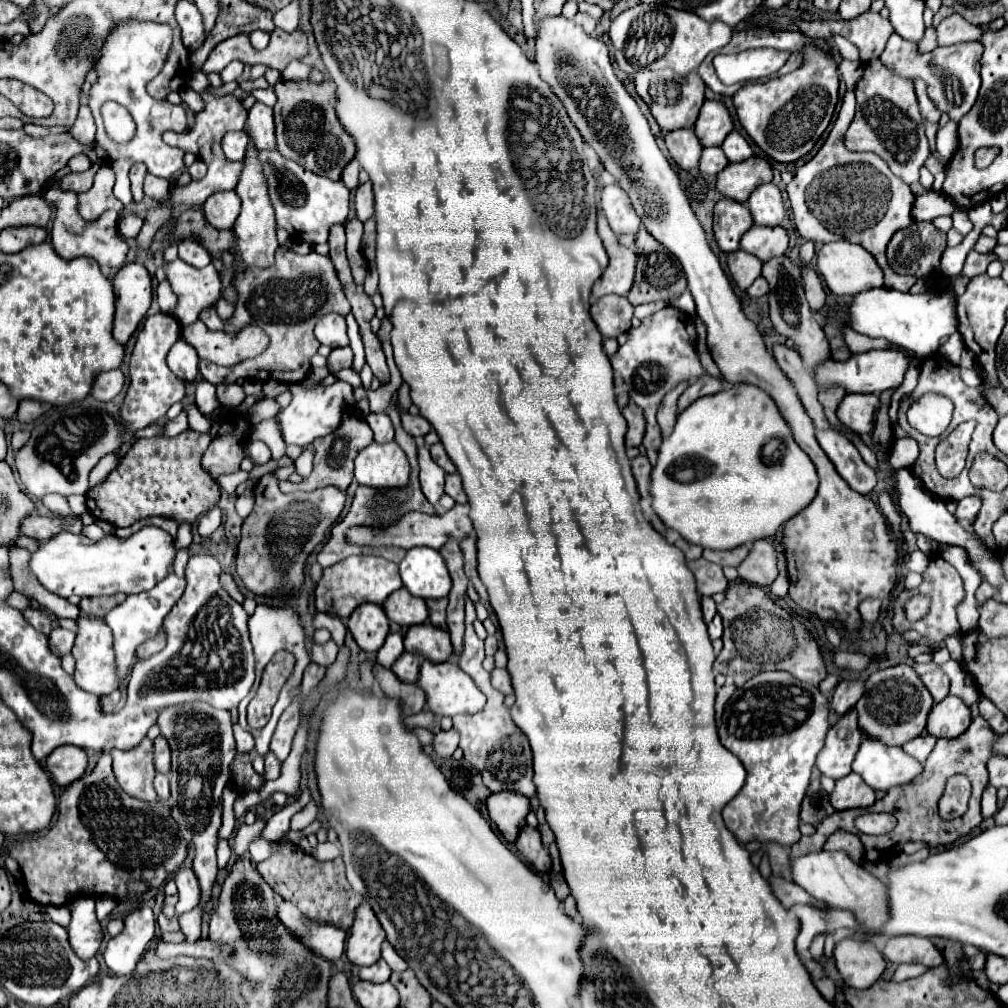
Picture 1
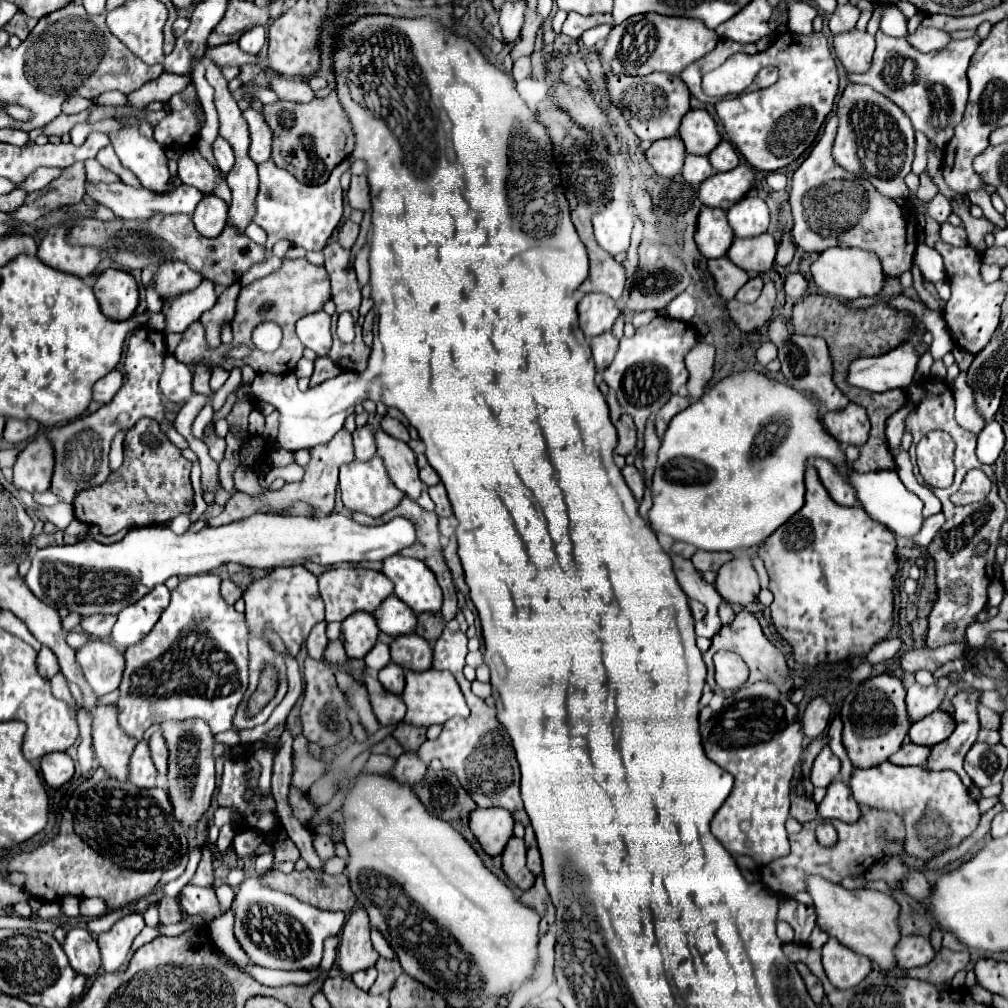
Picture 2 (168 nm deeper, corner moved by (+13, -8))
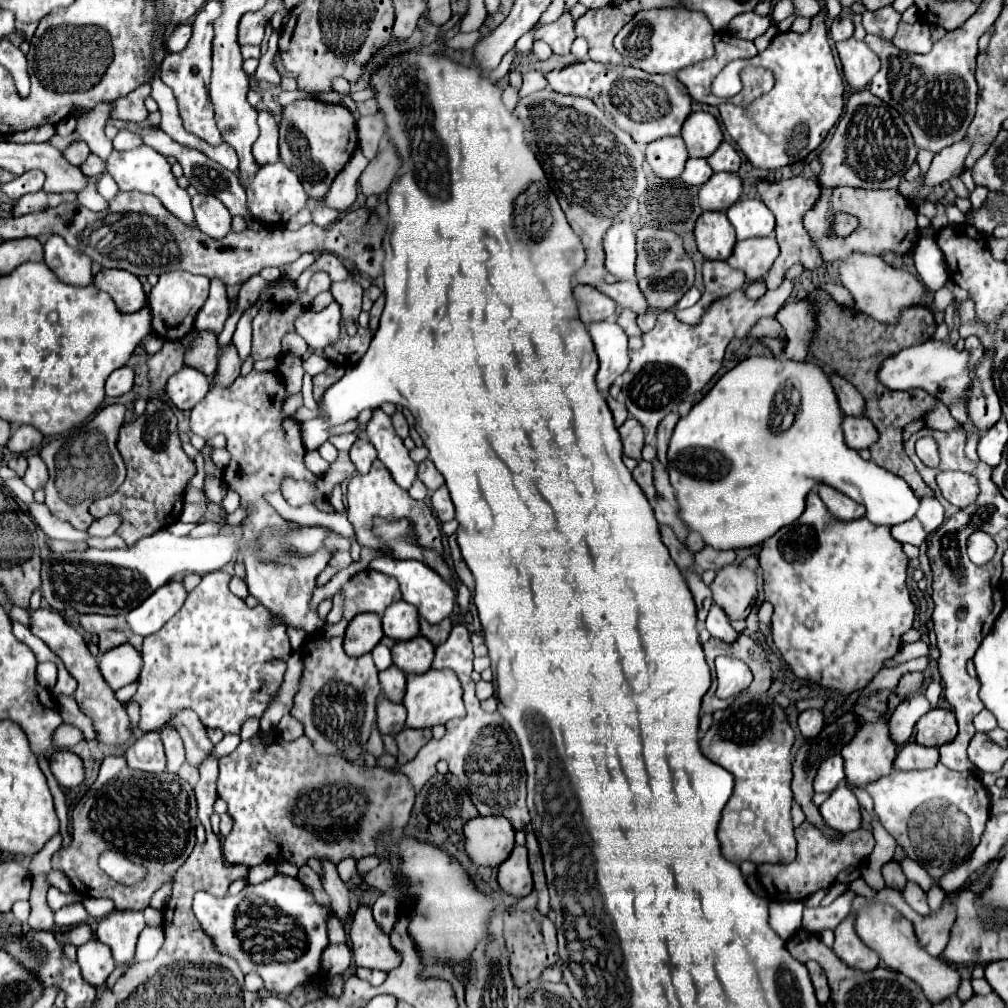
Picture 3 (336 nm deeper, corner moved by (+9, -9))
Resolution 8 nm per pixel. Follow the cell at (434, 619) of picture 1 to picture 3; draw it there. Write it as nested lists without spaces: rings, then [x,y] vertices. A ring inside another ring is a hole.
[[[420,619],[420,633],[422,633],[426,639],[430,639],[434,645],[444,643],[444,641],[448,639],[448,635],[450,635],[450,629],[452,629],[450,619],[444,619],[444,621],[436,623],[436,625],[428,623],[426,619]]]

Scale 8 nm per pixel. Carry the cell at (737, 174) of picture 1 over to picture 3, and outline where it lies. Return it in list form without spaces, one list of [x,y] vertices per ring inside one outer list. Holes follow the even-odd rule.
[[[714,173],[698,193],[704,211],[726,211],[742,195],[742,179],[738,173]]]

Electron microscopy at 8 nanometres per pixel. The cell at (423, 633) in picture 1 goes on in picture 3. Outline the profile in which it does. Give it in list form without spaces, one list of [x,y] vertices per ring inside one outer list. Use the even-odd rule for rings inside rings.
[[[422,635],[410,641],[398,641],[392,647],[392,659],[394,665],[404,673],[424,673],[432,667],[434,645]]]

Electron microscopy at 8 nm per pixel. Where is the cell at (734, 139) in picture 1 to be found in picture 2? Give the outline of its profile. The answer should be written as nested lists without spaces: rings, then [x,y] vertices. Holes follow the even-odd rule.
[[[720,142],[710,154],[708,154],[708,160],[712,164],[712,168],[716,172],[726,172],[726,170],[732,170],[738,166],[738,154],[734,150],[734,146],[730,142]]]

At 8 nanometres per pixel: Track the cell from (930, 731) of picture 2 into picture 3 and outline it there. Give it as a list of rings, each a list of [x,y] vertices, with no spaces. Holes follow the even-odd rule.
[[[936,707],[928,711],[916,725],[916,743],[942,747],[944,743],[952,741],[958,733],[956,715],[950,709]]]

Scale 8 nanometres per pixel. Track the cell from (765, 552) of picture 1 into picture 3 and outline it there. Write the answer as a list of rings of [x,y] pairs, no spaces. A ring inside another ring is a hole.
[[[744,565],[722,567],[716,573],[710,589],[714,601],[726,611],[730,619],[746,619],[758,595],[756,571]]]

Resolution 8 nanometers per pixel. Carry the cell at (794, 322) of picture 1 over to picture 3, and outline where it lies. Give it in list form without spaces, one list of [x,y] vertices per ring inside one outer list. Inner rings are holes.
[[[830,373],[828,379],[830,379],[832,387],[834,387],[834,393],[838,397],[842,413],[844,415],[862,415],[864,397],[858,393],[858,389],[852,387],[852,383],[848,383],[844,377],[840,377],[836,373]]]

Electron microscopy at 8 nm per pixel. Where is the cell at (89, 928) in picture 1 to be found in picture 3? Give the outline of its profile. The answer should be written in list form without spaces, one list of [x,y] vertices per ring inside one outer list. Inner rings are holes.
[[[92,939],[78,947],[78,965],[82,969],[82,977],[94,987],[104,985],[108,975],[116,967],[110,947],[100,943],[98,939]]]

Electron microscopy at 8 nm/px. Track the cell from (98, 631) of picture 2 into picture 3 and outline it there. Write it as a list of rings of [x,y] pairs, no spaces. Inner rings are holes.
[[[108,631],[108,633],[102,633],[102,635],[98,637],[98,647],[100,647],[100,651],[108,651],[108,649],[118,647],[118,645],[122,645],[122,643],[126,643],[126,633],[124,633],[124,631]]]

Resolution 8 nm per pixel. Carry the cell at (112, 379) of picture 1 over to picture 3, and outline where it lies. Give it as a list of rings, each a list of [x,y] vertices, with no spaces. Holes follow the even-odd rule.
[[[120,367],[110,373],[106,379],[106,395],[108,397],[120,397],[132,389],[134,383],[134,371],[130,367]]]

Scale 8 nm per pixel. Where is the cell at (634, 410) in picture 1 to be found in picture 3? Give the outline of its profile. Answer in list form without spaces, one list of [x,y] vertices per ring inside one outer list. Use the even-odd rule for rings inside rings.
[[[628,417],[626,423],[622,427],[618,427],[618,433],[624,443],[624,455],[640,461],[640,453],[644,447],[644,433],[642,433],[640,423],[636,423],[636,419]]]

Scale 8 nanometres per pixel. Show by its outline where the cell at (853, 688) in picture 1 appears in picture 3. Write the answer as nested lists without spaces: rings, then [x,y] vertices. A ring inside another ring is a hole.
[[[806,709],[798,717],[798,727],[804,737],[816,737],[824,729],[824,715],[820,709]]]

